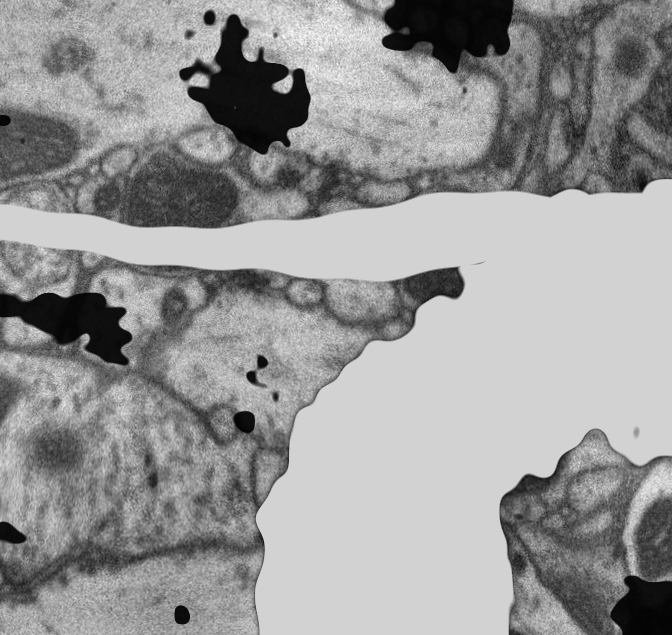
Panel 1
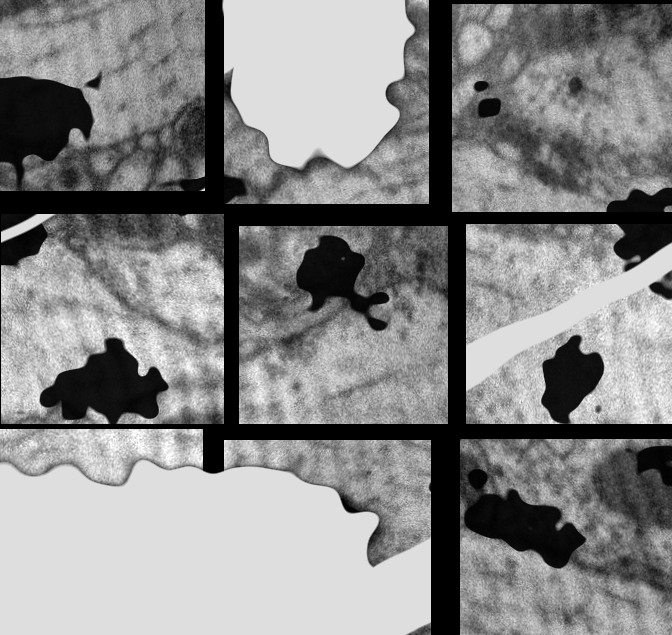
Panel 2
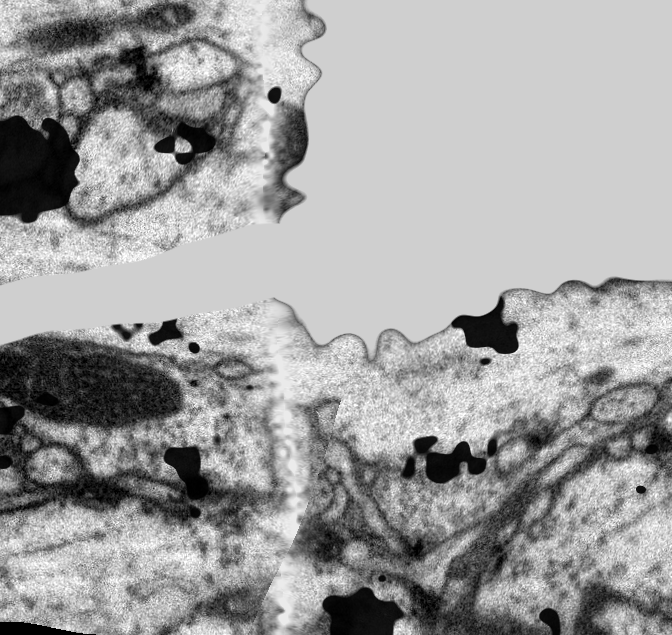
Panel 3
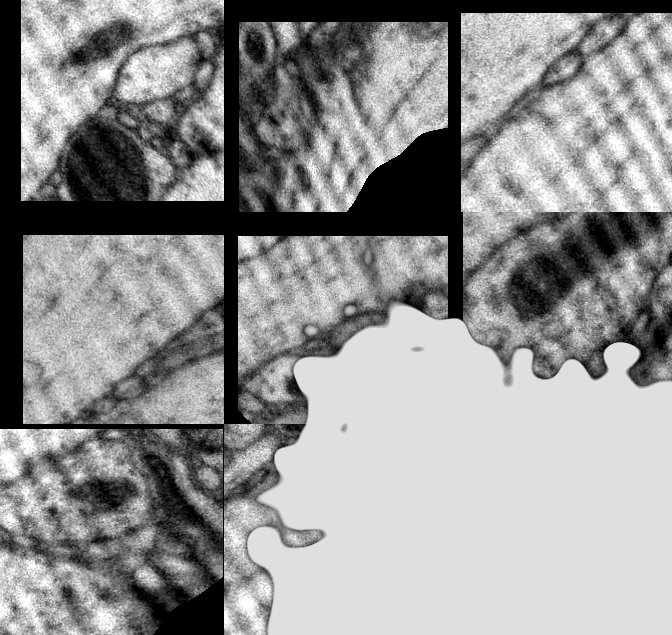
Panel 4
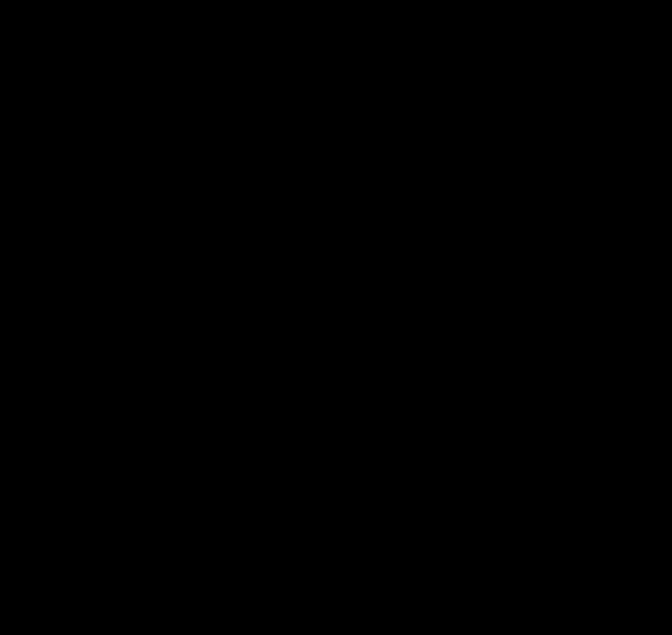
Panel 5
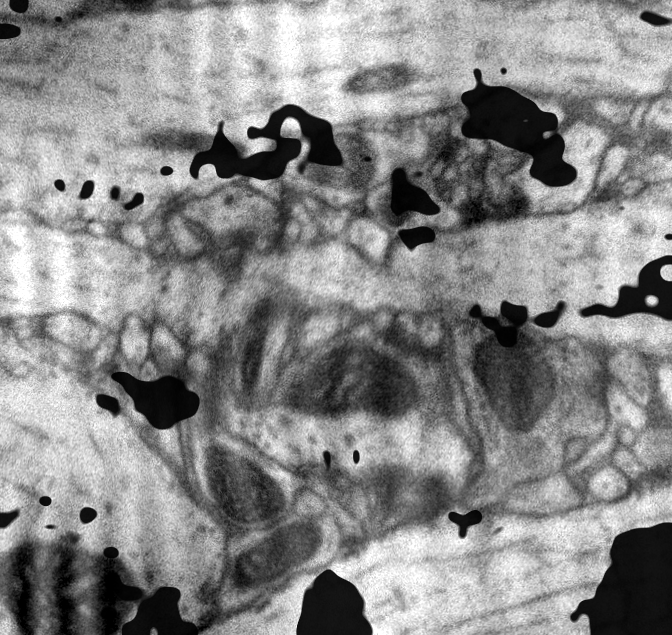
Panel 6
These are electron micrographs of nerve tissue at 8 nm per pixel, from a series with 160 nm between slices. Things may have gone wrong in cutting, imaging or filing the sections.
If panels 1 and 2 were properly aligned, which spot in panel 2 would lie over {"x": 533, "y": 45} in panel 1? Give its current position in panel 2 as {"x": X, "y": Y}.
{"x": 644, "y": 9}

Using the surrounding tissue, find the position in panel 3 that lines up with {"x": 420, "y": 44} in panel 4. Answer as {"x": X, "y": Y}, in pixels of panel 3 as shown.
{"x": 144, "y": 572}

